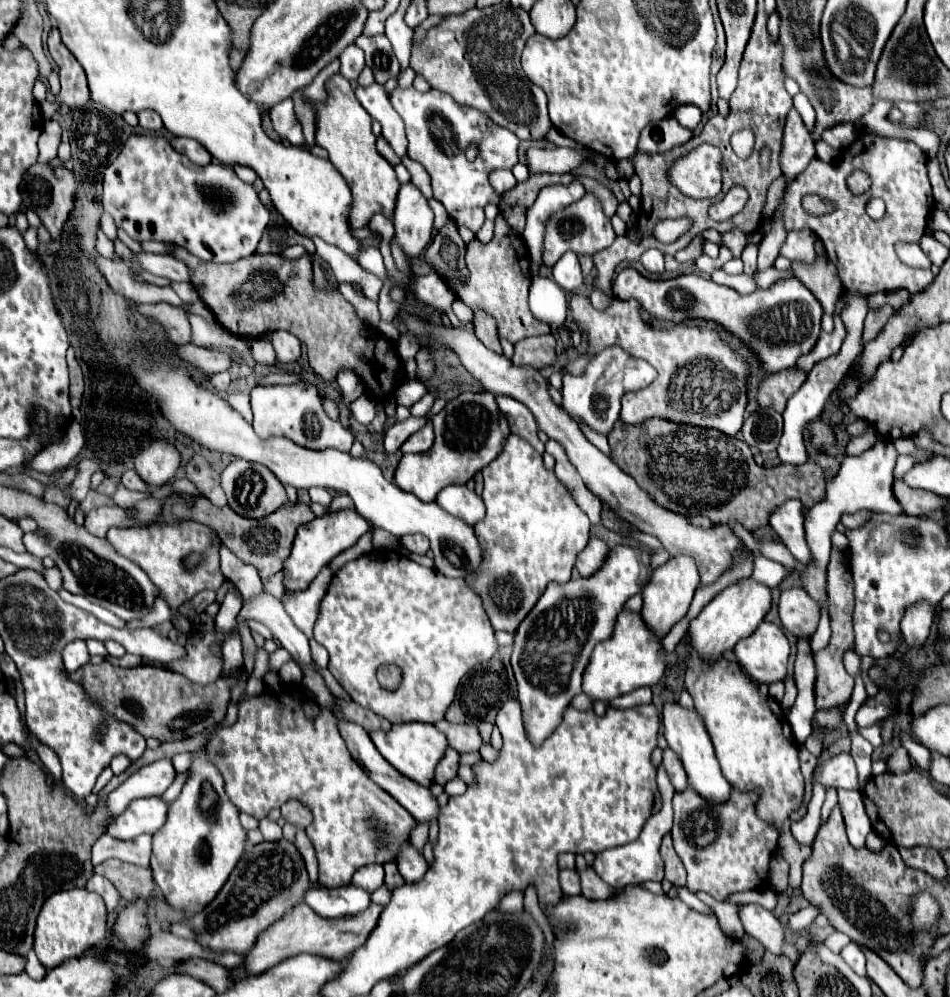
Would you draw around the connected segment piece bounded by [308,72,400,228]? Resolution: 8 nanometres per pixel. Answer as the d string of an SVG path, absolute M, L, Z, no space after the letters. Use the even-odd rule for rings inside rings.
M340 72L330 76L324 86L328 94L326 102L308 102L308 104L316 114L316 144L328 150L330 162L348 182L348 188L352 192L350 224L354 228L366 226L370 216L376 212L382 212L384 216L392 218L394 200L396 200L400 182L396 180L394 168L378 154L374 146L376 136L370 130L372 120L368 112L358 104L352 84L346 82L346 78Z

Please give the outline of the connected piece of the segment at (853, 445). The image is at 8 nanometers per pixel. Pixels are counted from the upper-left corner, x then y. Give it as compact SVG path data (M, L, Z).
M870 426L868 432L864 436L854 436L850 438L848 446L846 446L846 454L848 456L860 456L864 450L868 450L872 444L878 442L878 432L874 432L874 428Z

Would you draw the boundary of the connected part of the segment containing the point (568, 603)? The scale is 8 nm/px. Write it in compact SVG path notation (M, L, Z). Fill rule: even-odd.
M616 546L614 550L610 550L610 556L608 556L606 564L604 564L594 576L590 576L590 580L586 580L586 578L578 578L578 580L570 580L570 582L566 582L566 584L550 582L548 588L546 588L546 592L544 592L544 594L540 596L540 600L536 602L536 606L530 610L530 614L528 614L528 616L522 620L522 624L518 626L518 630L516 630L516 642L514 642L514 652L512 652L512 668L514 668L516 682L518 682L518 702L520 702L520 706L522 706L524 728L526 728L526 734L528 734L530 742L532 742L536 748L538 748L538 746L540 746L540 744L542 744L542 742L554 732L554 728L560 724L562 714L564 714L564 710L568 708L570 700L572 700L576 694L580 694L582 672L584 672L584 668L586 668L586 664L588 664L588 658L590 658L590 652L592 652L594 644L596 644L596 642L602 642L602 640L606 640L606 638L610 638L612 628L614 628L614 622L616 622L616 616L618 616L618 612L622 610L624 602L626 602L630 596L642 592L642 588L644 588L646 582L650 580L650 574L652 574L652 570L650 570L650 554L648 554L648 550L632 548L632 546Z

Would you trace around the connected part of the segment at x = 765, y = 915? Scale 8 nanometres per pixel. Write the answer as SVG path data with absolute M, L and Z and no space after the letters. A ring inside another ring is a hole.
M740 904L738 914L746 934L760 940L766 950L774 954L782 954L784 928L780 926L778 918L770 910L762 908L760 904Z

